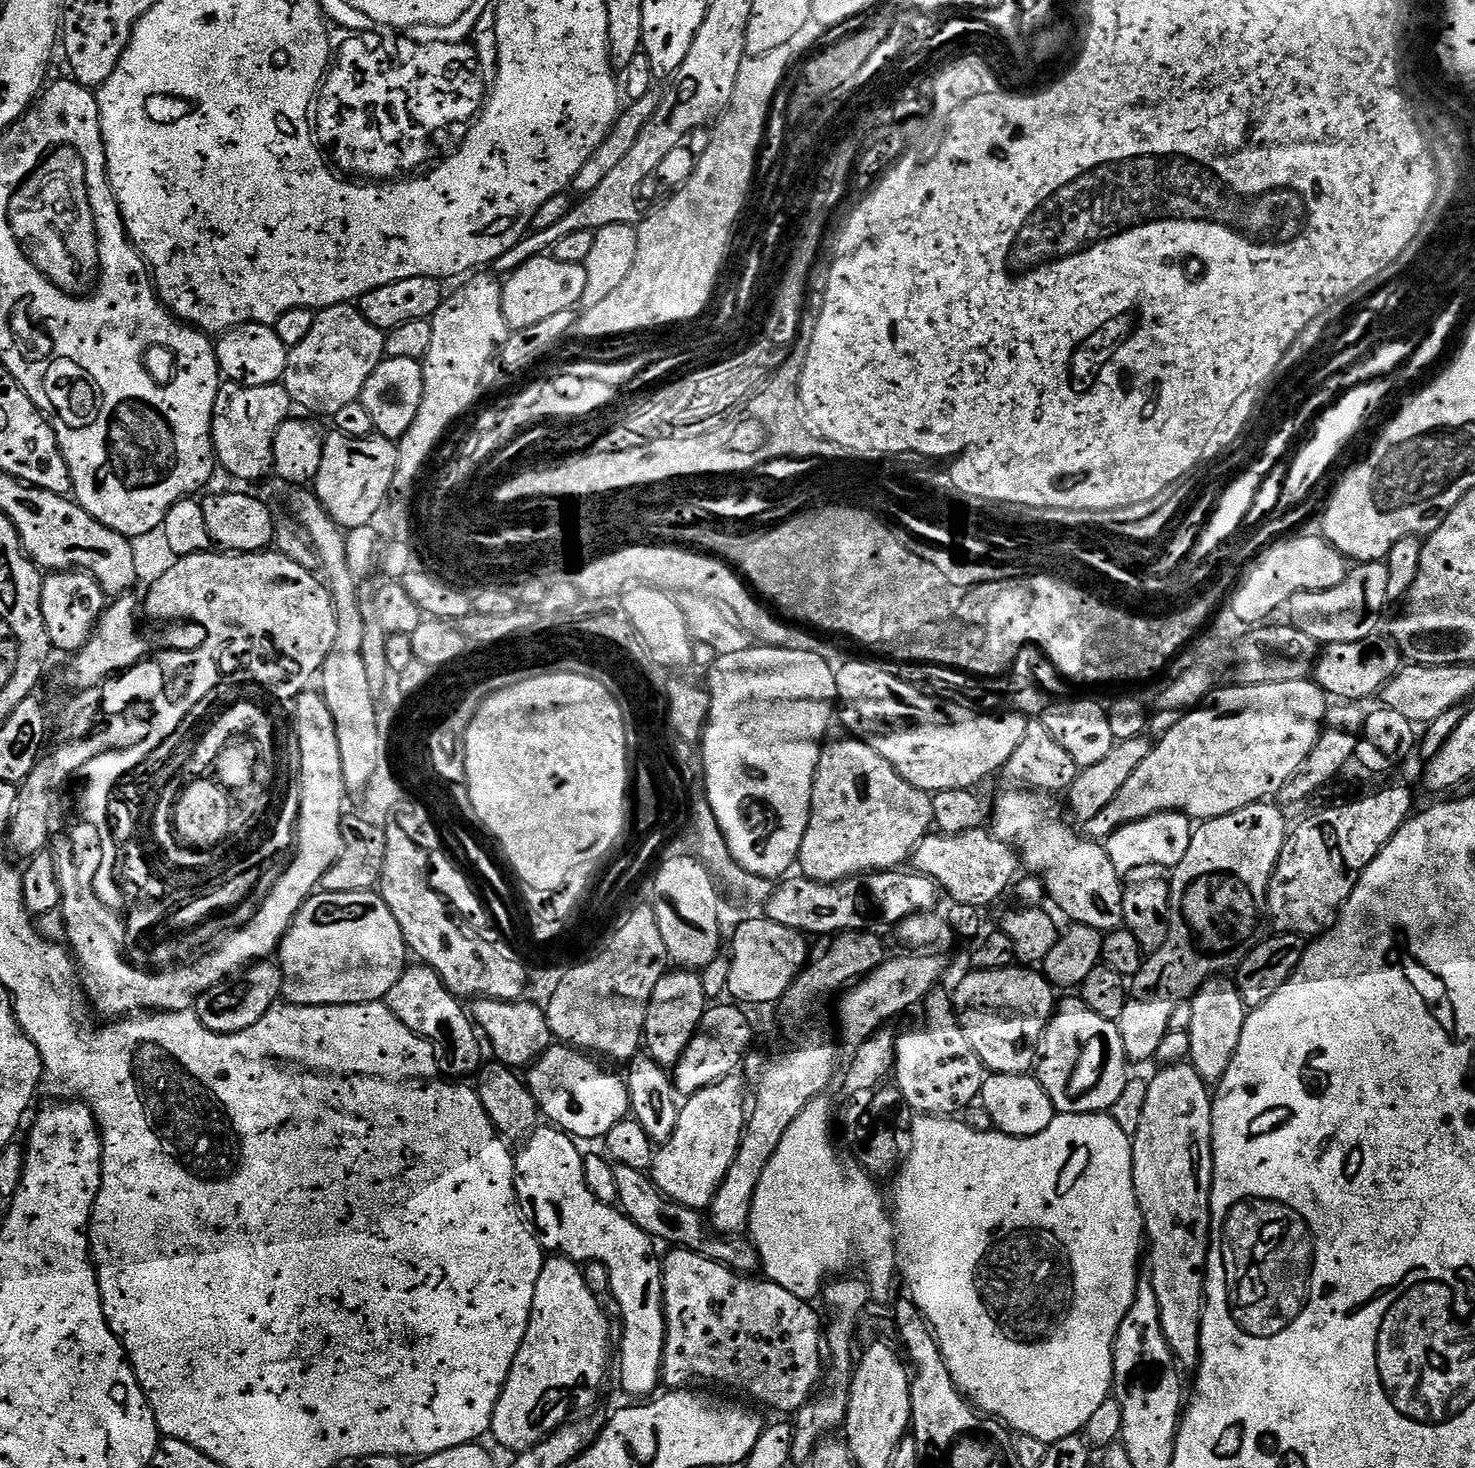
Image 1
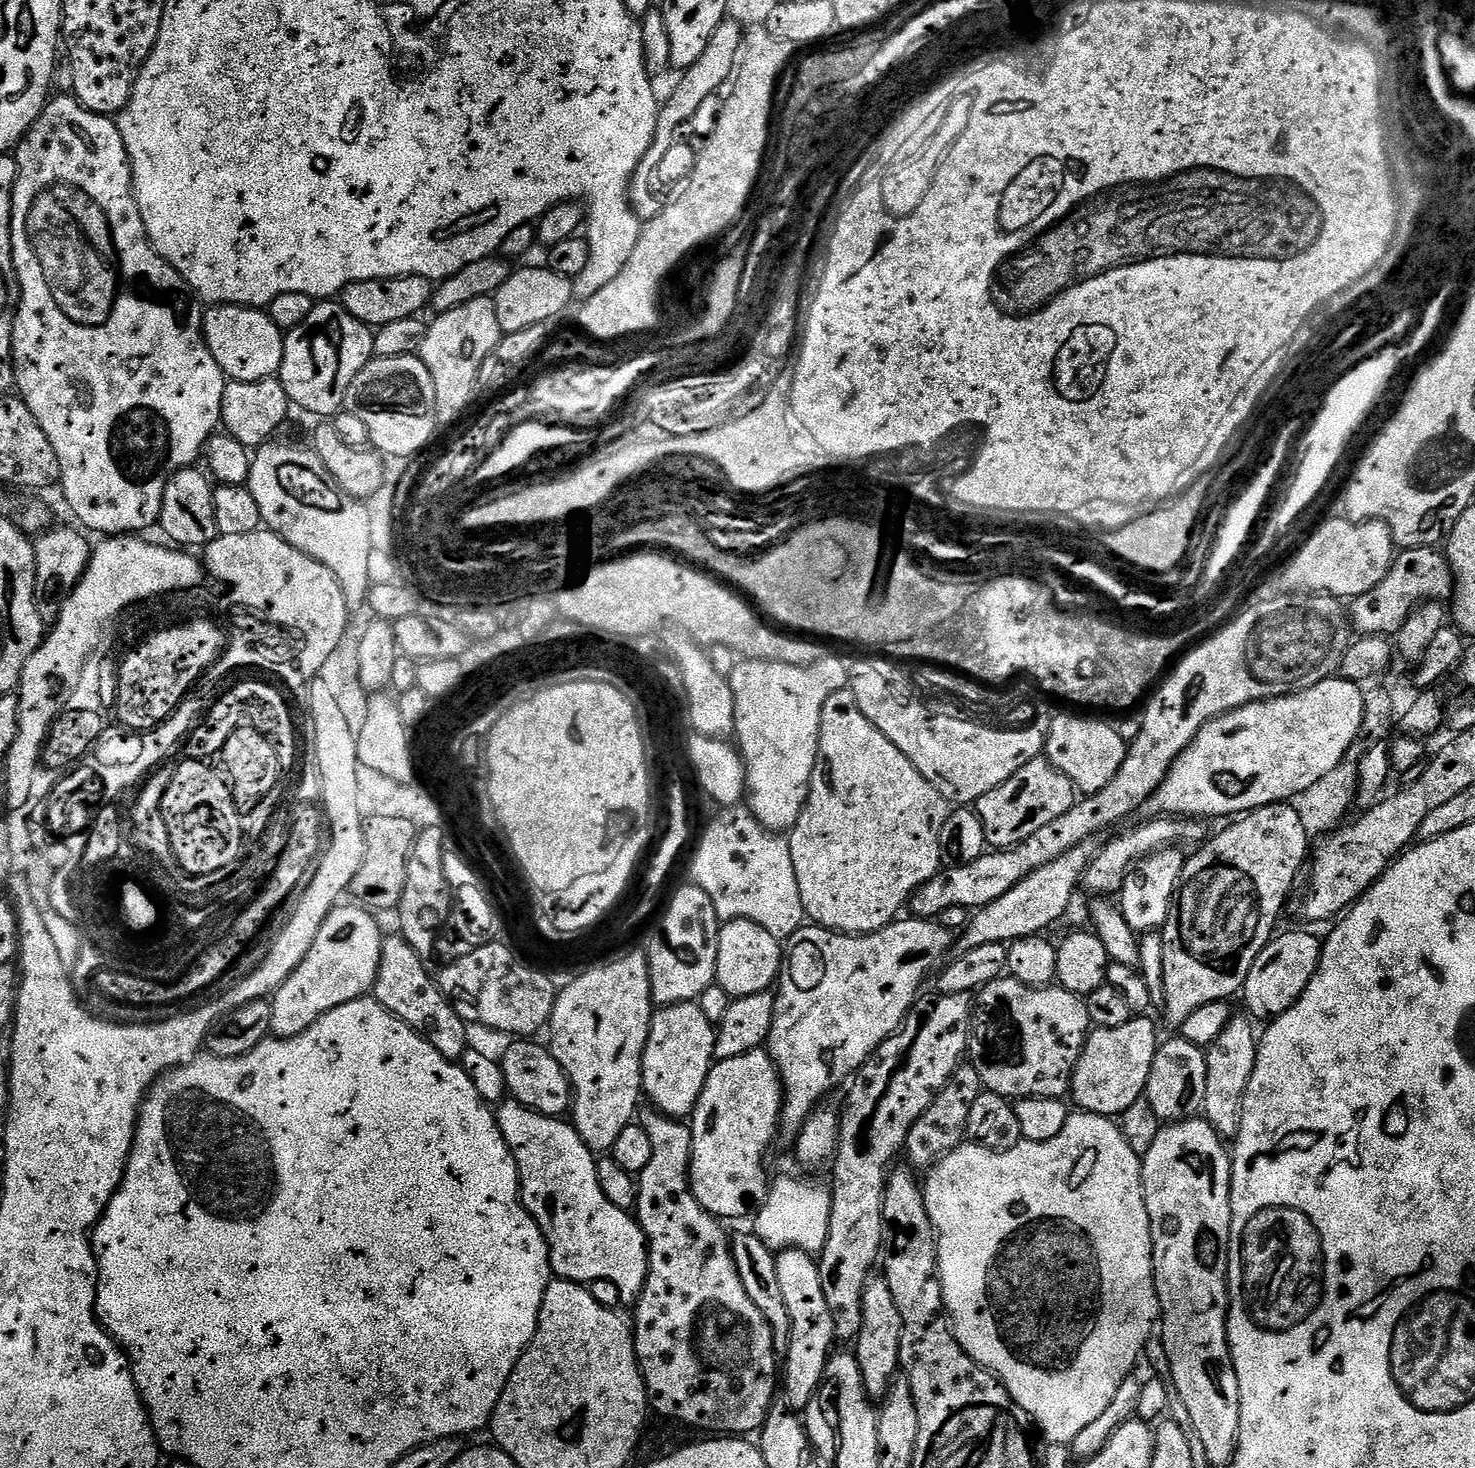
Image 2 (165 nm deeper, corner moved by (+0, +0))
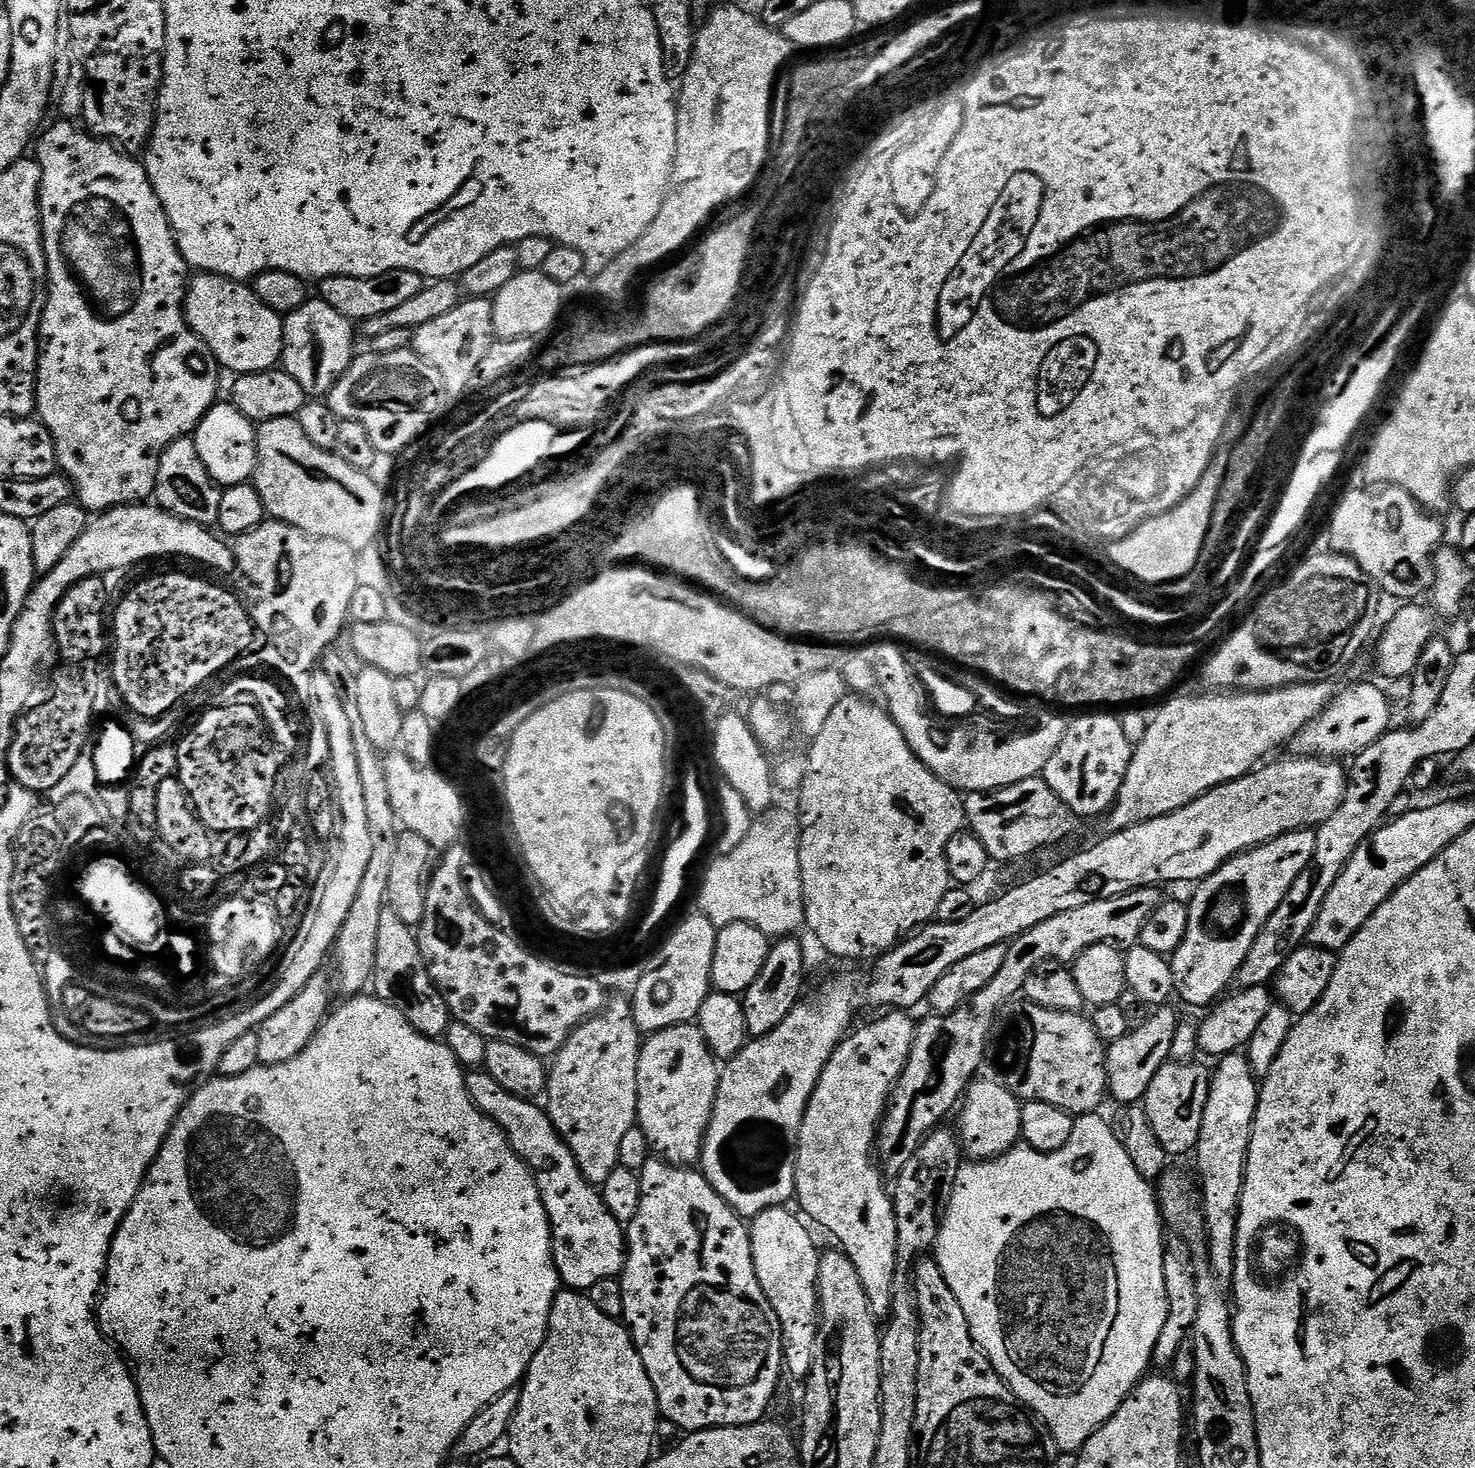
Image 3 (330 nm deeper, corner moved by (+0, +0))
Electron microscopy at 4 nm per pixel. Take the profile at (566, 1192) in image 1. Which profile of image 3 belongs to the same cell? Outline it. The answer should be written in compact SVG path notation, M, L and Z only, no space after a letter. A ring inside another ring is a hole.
M483 1070L467 1073L468 1096L488 1117L503 1128L513 1152L532 1170L552 1227L552 1257L561 1285L568 1290L587 1290L594 1282L611 1280L624 1271L626 1228L606 1210L603 1195L582 1174L570 1146L556 1133L552 1119L531 1099L502 1090Z

